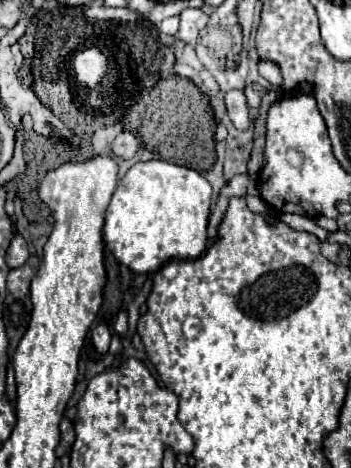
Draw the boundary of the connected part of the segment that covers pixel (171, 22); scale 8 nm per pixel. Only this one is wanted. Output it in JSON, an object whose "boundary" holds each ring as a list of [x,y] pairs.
{"boundary":[[[179,16],[165,18],[165,20],[161,22],[161,26],[159,26],[159,32],[161,32],[161,34],[167,34],[167,36],[175,36],[175,32],[177,32],[177,28],[179,28],[179,22],[181,22]]]}

